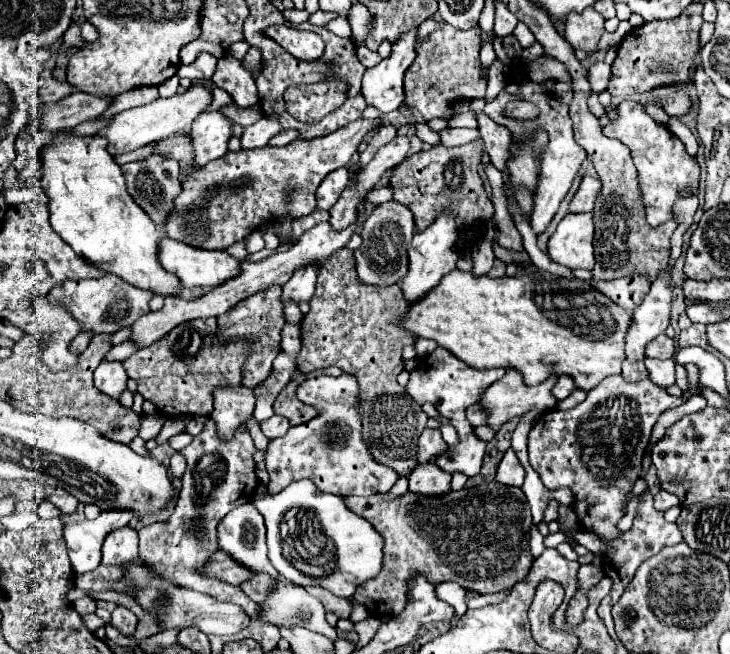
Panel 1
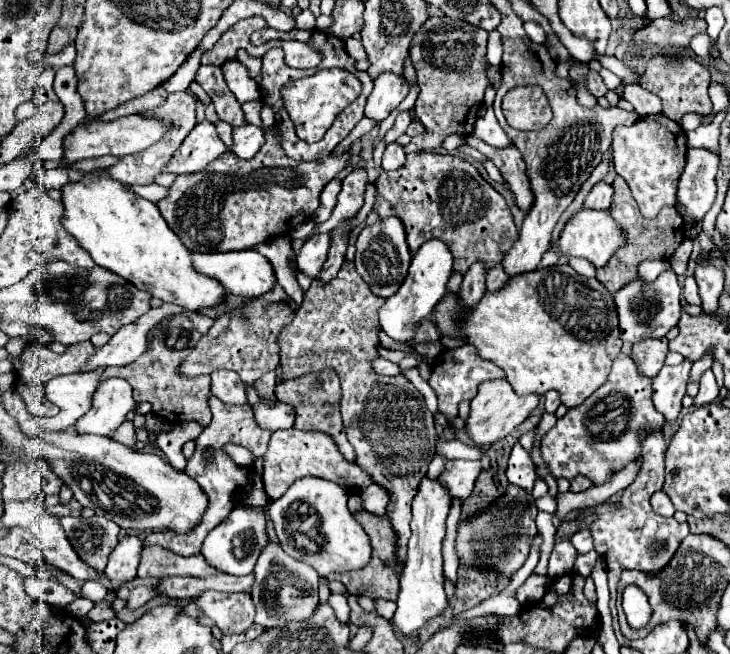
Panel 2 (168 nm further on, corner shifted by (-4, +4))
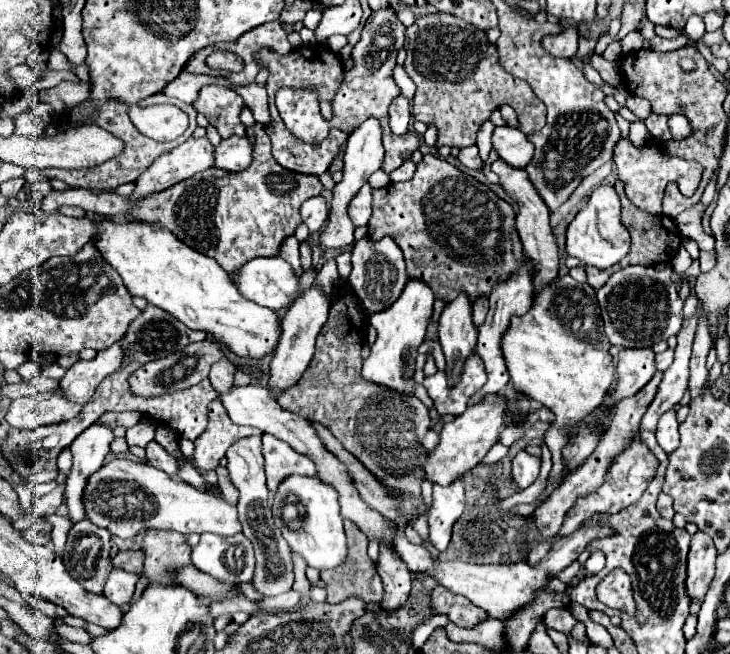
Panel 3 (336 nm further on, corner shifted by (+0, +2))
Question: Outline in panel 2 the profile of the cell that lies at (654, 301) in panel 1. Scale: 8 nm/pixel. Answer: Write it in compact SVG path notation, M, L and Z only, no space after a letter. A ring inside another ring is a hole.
M666 270L660 274L654 282L642 282L638 276L622 286L618 292L612 294L616 312L618 312L618 326L620 326L620 336L624 342L640 342L644 338L664 338L668 330L672 330L682 314L680 306L680 296L682 288L678 284L678 278L674 270Z

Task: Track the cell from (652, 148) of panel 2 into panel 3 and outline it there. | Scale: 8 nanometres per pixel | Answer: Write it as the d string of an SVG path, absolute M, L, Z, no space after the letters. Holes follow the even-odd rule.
M620 138L618 144L614 146L614 164L618 170L618 178L626 186L626 196L630 198L630 202L638 210L648 212L648 214L662 214L662 196L668 182L678 182L682 194L692 196L702 176L700 164L670 156L662 144L656 146L654 142L646 142L642 146L636 146L628 138Z

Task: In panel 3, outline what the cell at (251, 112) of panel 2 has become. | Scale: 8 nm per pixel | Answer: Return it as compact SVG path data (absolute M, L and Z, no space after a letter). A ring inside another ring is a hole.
M254 122L252 132L256 136L254 160L242 172L228 174L226 170L218 170L216 166L212 166L202 174L196 174L184 182L178 182L176 186L170 186L168 190L146 194L144 198L136 200L130 200L128 196L120 196L116 192L92 194L90 190L70 188L66 192L48 194L38 208L30 210L40 214L58 213L58 208L66 204L80 206L86 212L90 210L94 214L132 214L142 222L160 222L186 246L214 258L226 272L234 272L252 258L278 256L284 238L292 236L294 230L302 224L302 202L312 196L318 196L324 188L318 176L284 170L272 158L272 142L268 142L264 126Z

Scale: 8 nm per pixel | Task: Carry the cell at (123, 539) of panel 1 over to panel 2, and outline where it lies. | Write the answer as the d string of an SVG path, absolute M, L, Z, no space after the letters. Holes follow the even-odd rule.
M124 536L118 546L112 550L108 566L106 566L106 578L110 580L110 592L116 592L124 582L130 582L136 578L136 568L140 560L140 548L142 542L136 536Z

